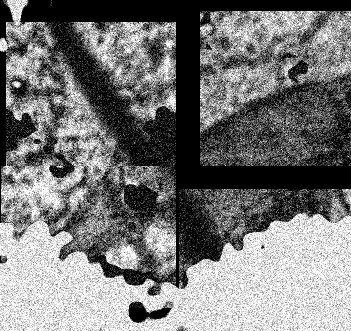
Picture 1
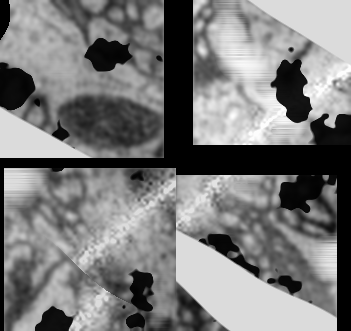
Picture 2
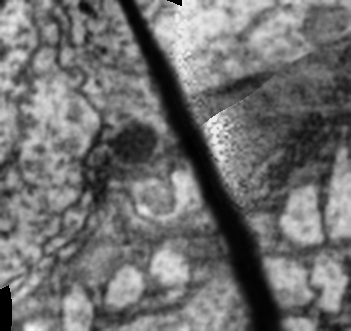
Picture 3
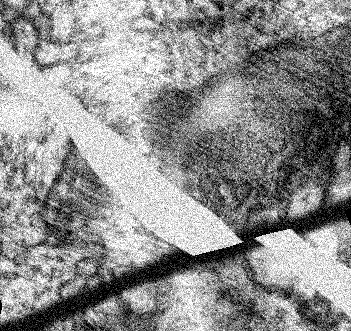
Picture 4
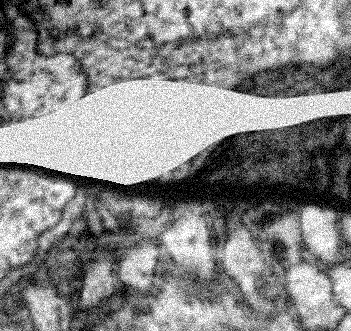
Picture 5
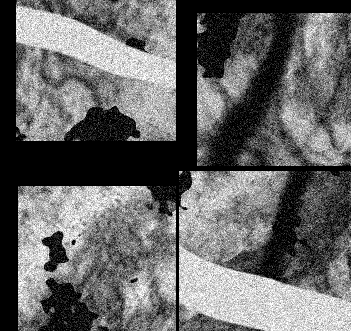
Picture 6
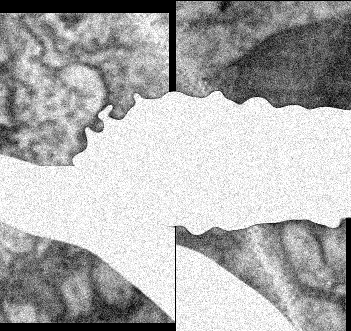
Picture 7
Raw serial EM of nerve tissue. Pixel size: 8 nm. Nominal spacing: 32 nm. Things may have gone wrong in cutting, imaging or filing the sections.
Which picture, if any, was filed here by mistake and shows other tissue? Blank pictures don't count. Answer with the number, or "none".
2

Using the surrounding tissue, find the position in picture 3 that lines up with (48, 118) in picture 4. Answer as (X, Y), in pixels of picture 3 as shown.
(77, 103)

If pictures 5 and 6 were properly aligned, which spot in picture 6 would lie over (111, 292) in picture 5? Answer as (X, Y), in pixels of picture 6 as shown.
(151, 313)

